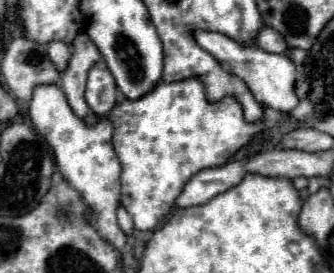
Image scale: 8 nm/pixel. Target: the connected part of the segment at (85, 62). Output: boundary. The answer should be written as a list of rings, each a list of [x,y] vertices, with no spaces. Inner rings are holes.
[[[80,33],[74,39],[72,45],[72,59],[68,63],[68,69],[62,71],[60,75],[60,83],[62,83],[62,91],[68,99],[68,105],[72,107],[72,111],[84,119],[88,115],[88,103],[84,99],[84,91],[86,91],[86,79],[88,79],[88,71],[90,67],[100,61],[102,55],[98,51],[98,47],[88,39],[86,33]]]

